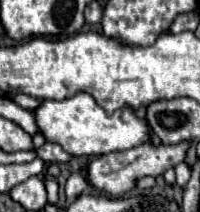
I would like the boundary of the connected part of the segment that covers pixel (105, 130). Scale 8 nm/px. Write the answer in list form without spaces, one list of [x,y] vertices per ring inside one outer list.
[[[74,95],[62,101],[42,101],[34,113],[36,123],[46,141],[62,145],[64,151],[80,157],[100,157],[112,151],[126,151],[142,143],[150,143],[150,125],[136,117],[134,109],[122,107],[108,115],[90,95]]]

